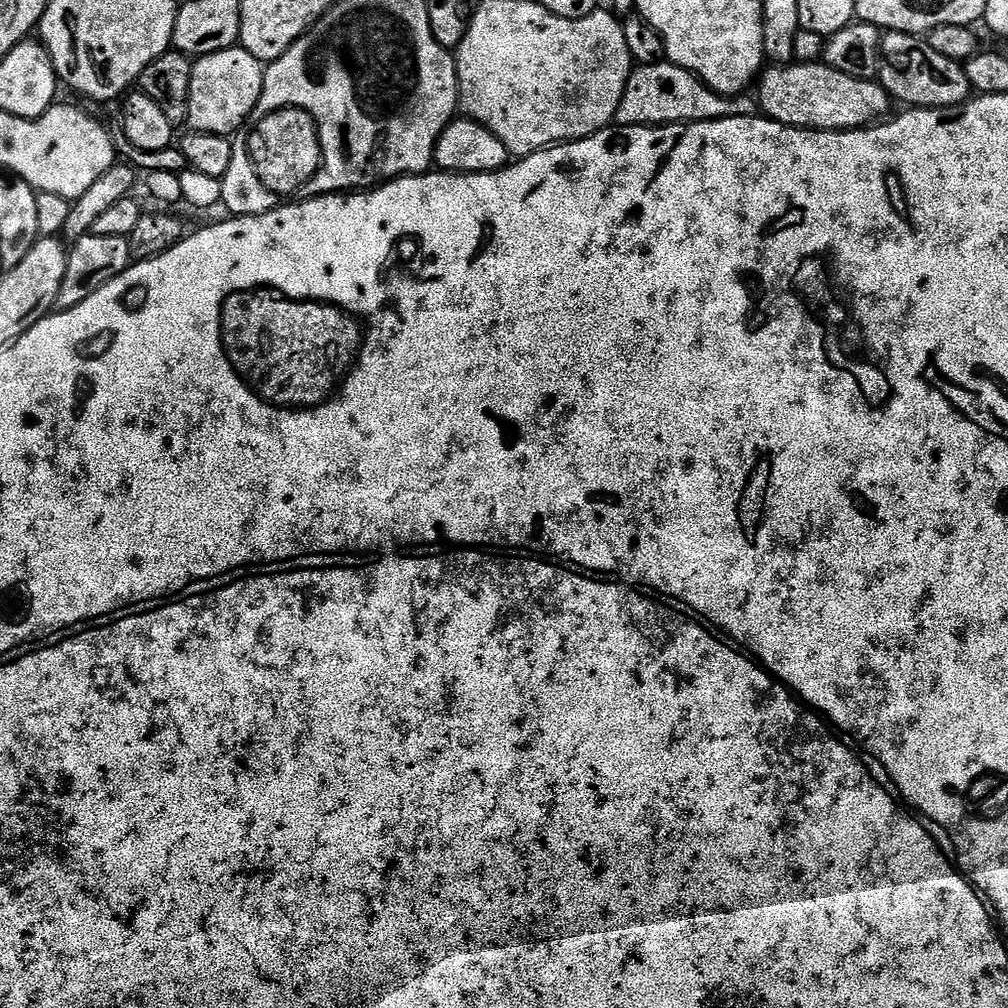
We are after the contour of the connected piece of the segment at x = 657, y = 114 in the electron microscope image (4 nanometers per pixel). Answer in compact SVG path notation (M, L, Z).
M641 64L633 67L628 76L622 102L616 111L615 123L620 126L659 126L683 124L693 120L721 120L724 116L755 116L758 104L748 94L722 96L709 84L704 84L692 72L682 66L663 64Z

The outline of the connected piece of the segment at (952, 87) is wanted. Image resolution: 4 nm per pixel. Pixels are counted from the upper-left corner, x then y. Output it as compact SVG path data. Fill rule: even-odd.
M885 31L881 35L878 82L893 101L901 100L904 106L914 108L952 108L956 104L963 104L973 91L965 65L961 61L945 58L938 54L938 50L934 50L934 46L928 44L927 39L912 36L909 32Z

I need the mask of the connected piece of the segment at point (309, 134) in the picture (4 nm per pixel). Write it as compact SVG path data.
M285 110L272 112L264 119L255 121L254 126L241 133L244 137L245 165L252 168L253 175L257 177L261 187L272 196L284 196L280 198L292 198L312 183L315 174L321 166L320 136L316 132L316 121L306 112Z

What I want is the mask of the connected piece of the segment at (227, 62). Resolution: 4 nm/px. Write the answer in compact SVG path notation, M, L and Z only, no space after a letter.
M239 46L199 57L192 65L187 127L193 132L209 132L227 137L243 129L244 119L247 121L258 106L265 71L261 60Z

